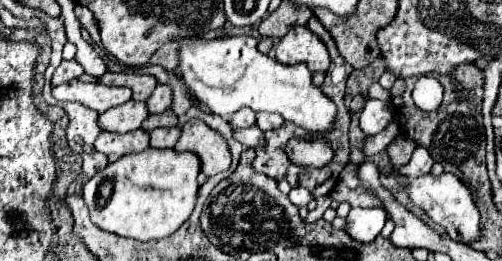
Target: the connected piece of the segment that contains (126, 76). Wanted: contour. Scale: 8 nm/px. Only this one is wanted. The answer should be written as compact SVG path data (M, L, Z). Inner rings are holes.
M106 71L100 77L100 83L104 85L126 85L132 89L132 99L146 101L150 93L156 89L158 81L154 75L138 75L138 73L110 73Z

